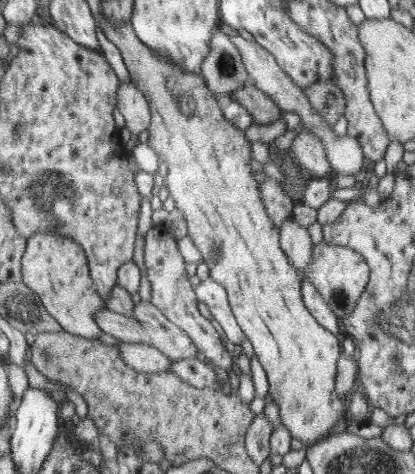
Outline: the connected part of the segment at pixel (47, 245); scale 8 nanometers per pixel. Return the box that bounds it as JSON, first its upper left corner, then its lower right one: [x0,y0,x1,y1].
[21,230,105,339]

